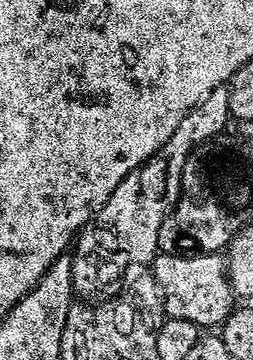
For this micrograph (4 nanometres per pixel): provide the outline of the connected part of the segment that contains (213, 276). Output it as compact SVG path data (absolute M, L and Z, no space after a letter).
M200 251L184 255L161 252L153 257L151 271L165 304L166 317L183 318L186 322L195 322L202 330L213 330L233 313L235 297L233 287L229 285L224 255Z

